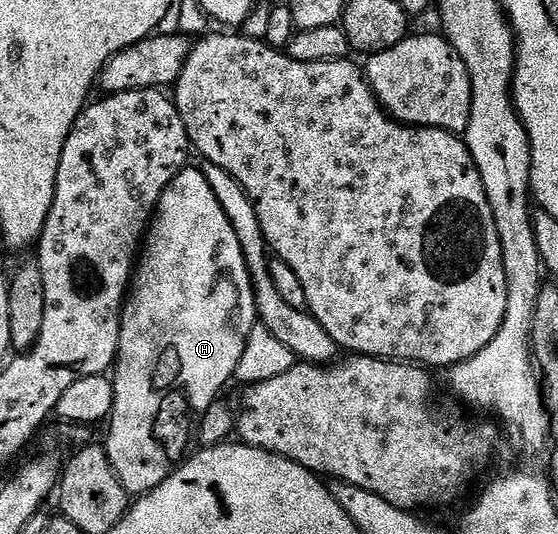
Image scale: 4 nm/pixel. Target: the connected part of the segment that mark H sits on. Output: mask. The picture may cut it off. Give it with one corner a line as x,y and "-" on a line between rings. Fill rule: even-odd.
184,168
178,176
165,188
159,205
155,207
155,216
151,220
150,227
145,235
145,241
141,246
141,253
137,258
137,265
133,271
129,293
123,304
123,319
119,329
119,347
113,367
113,381
115,383
115,399
111,409
111,417
106,423
107,439
105,445
109,464
113,464
113,472
117,472
117,480
127,489
128,495
138,496
147,494
153,488
157,488
168,476
172,474
176,466
184,461
188,453
187,445
193,442
193,427
196,425
197,416
202,416
213,403
220,397
223,385
234,379
237,372
237,364
241,364
241,352
245,352
245,344
249,340
249,332
257,325
255,312
255,289
249,276
247,261
241,248
241,240
237,240
237,232
225,216
225,208
221,208
221,200
217,200
217,192
209,188
209,180
205,180
202,169

